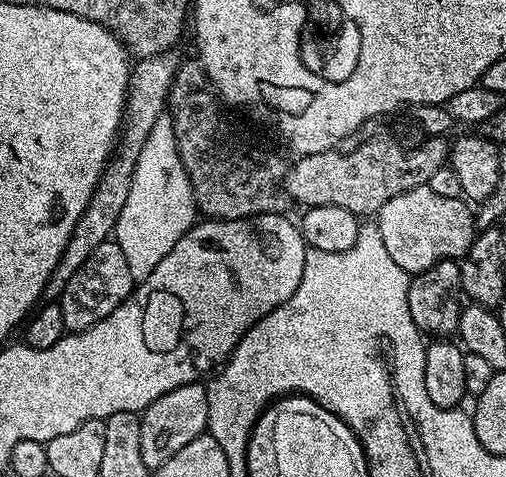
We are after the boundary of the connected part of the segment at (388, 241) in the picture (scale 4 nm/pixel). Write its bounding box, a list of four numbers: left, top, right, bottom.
[375,185,479,276]

